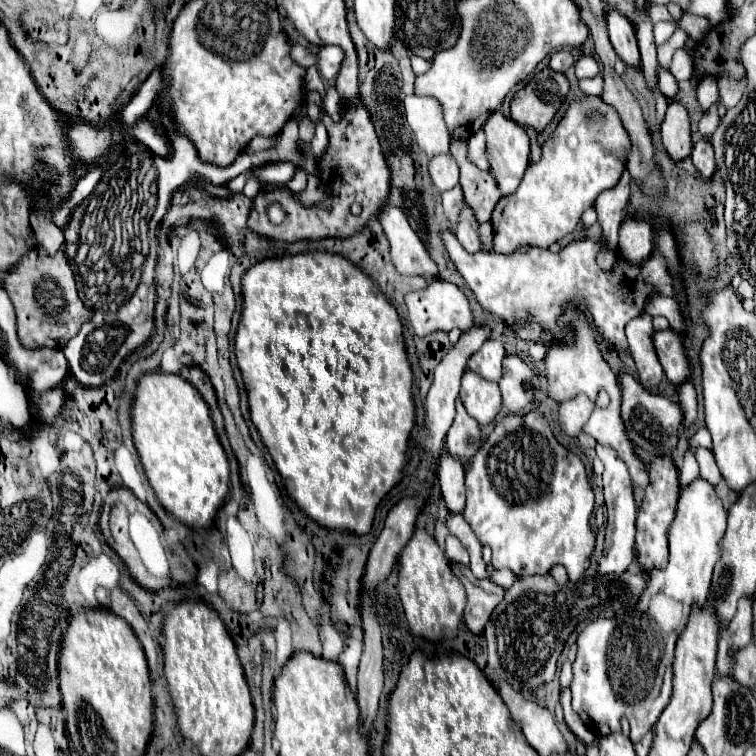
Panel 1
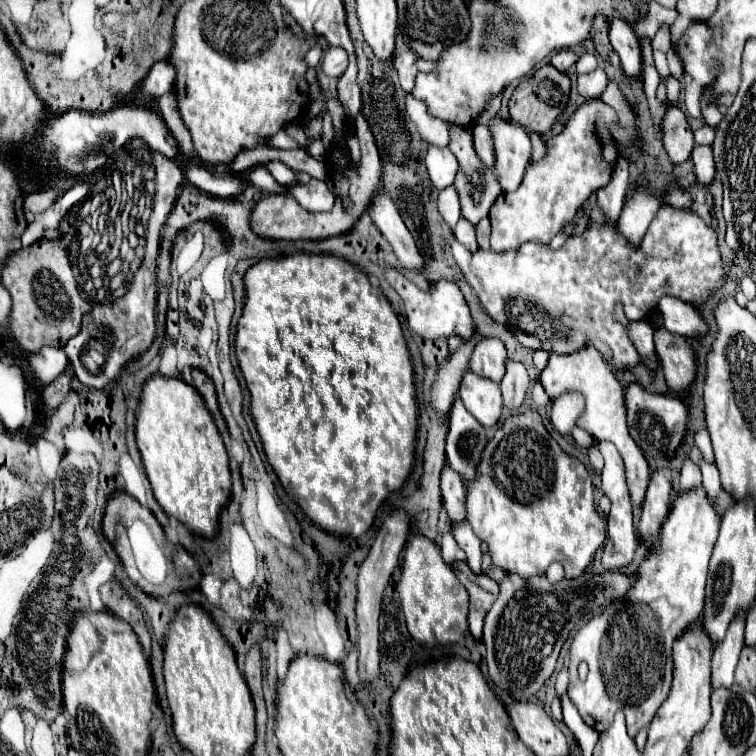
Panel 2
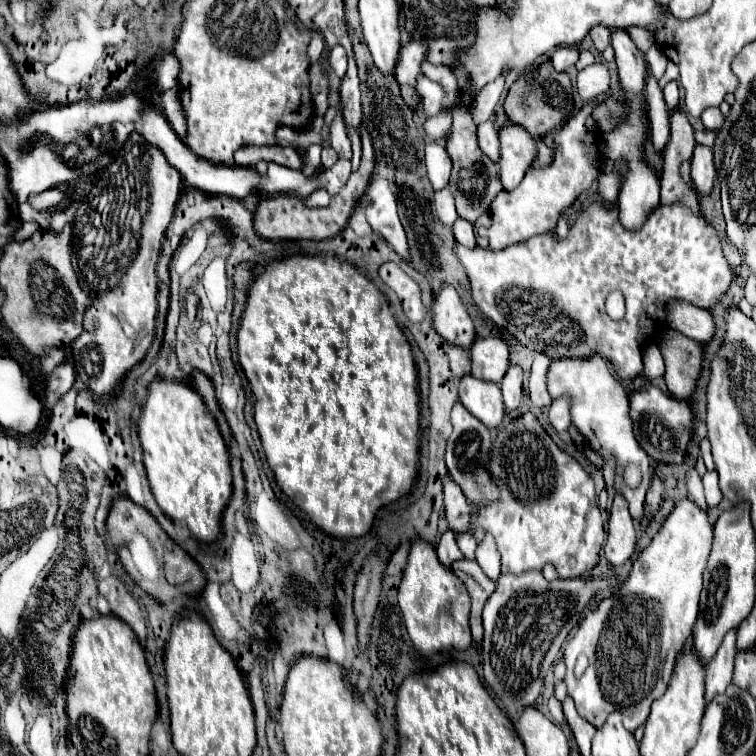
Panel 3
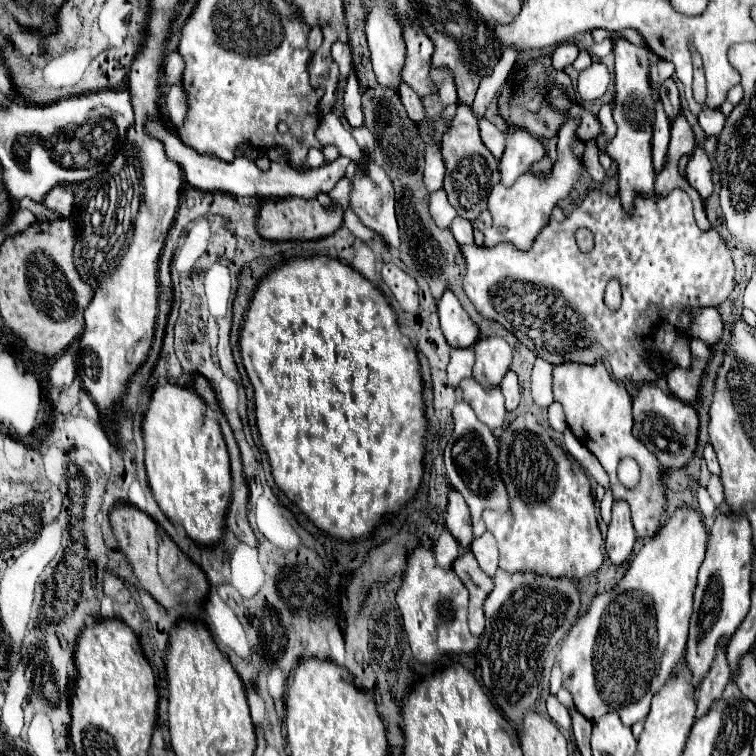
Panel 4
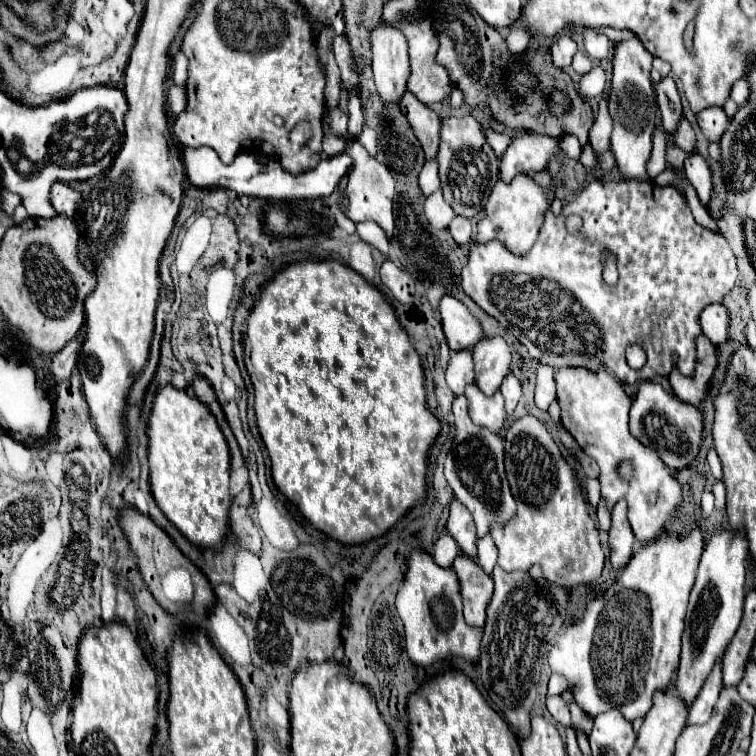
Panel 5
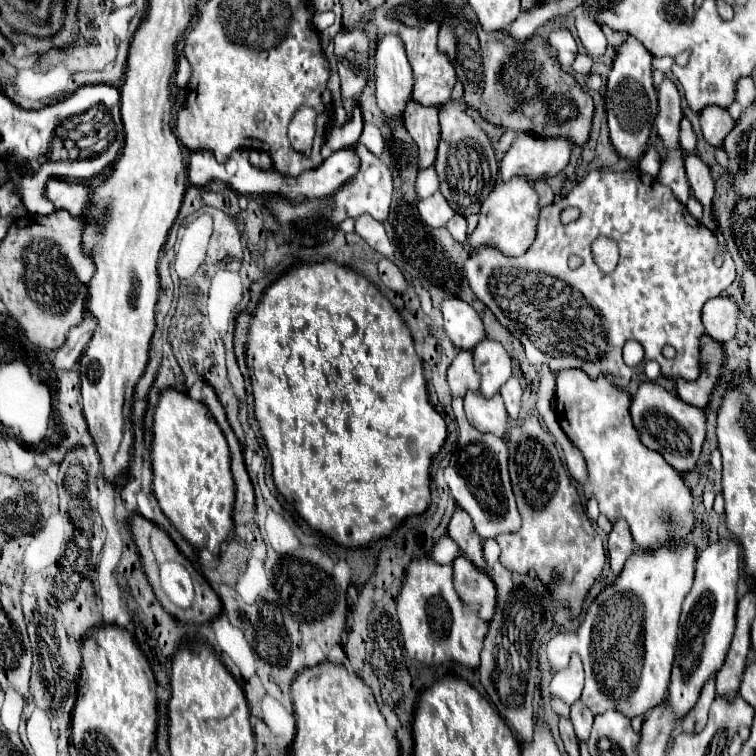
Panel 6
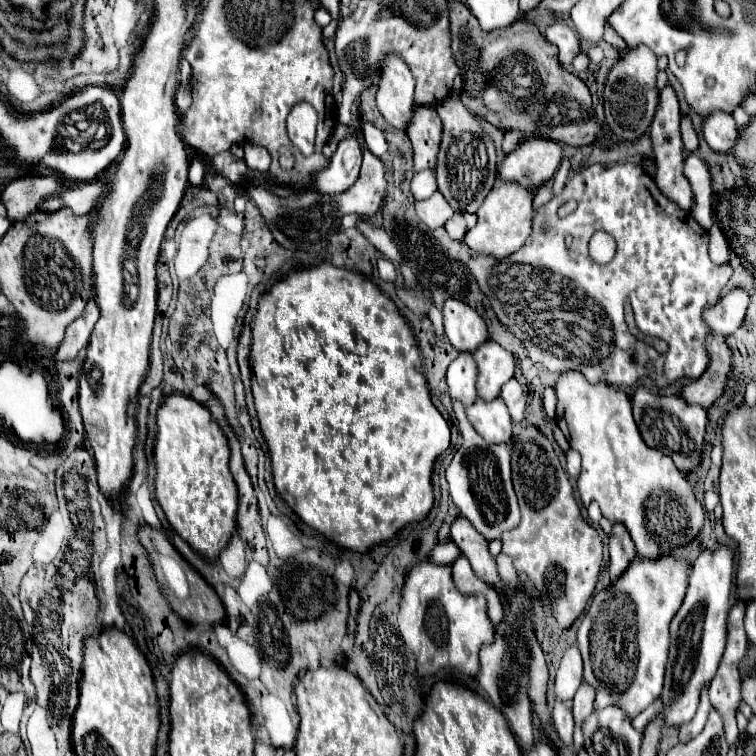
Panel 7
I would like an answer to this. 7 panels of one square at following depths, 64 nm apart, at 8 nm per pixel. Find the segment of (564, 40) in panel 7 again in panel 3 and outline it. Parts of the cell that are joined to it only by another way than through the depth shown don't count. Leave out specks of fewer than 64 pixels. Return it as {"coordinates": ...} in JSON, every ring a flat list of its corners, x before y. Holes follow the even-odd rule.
{"coordinates":[[564,46,564,48,558,48,554,54,552,54,552,64,556,70,564,72,568,66,574,66,576,60,578,60,578,48,576,46]]}

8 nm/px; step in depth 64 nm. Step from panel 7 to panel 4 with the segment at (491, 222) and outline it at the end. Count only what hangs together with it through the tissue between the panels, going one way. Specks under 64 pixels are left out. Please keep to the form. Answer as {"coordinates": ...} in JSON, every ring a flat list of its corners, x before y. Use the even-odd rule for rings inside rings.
{"coordinates":[[576,120,566,122,558,132,558,160,548,178,540,178,532,172,522,174,510,188,502,182,496,184,488,196,488,210,492,214,492,224,484,226,484,246,494,246,498,242,510,242,518,250,530,250,538,232,548,224,552,208,570,194,582,168,582,160,574,156,572,142,576,140]]}

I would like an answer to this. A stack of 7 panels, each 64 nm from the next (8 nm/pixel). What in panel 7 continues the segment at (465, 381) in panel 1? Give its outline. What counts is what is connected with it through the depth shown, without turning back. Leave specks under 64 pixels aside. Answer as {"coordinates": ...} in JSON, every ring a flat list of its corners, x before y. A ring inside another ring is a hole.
{"coordinates":[[478,398,470,408,466,408,466,414,476,432,480,432,488,444,512,442,512,418,508,416,504,400,496,398,492,402,484,402]]}

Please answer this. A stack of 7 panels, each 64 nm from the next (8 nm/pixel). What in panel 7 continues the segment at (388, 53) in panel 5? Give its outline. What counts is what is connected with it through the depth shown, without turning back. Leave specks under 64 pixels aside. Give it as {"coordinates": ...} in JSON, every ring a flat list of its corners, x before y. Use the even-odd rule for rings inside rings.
{"coordinates":[[396,54,388,56,384,62,376,102,388,124,398,130,410,126,414,110,414,76]]}

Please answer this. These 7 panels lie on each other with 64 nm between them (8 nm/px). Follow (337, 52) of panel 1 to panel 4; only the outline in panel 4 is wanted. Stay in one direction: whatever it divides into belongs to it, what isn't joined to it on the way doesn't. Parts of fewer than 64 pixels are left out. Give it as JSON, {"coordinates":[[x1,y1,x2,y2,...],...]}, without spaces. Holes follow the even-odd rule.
{"coordinates":[[334,42,332,46,332,58,336,60,338,68,340,68,340,76,348,78,348,74,352,72,352,56,350,56,350,46,346,42]]}

